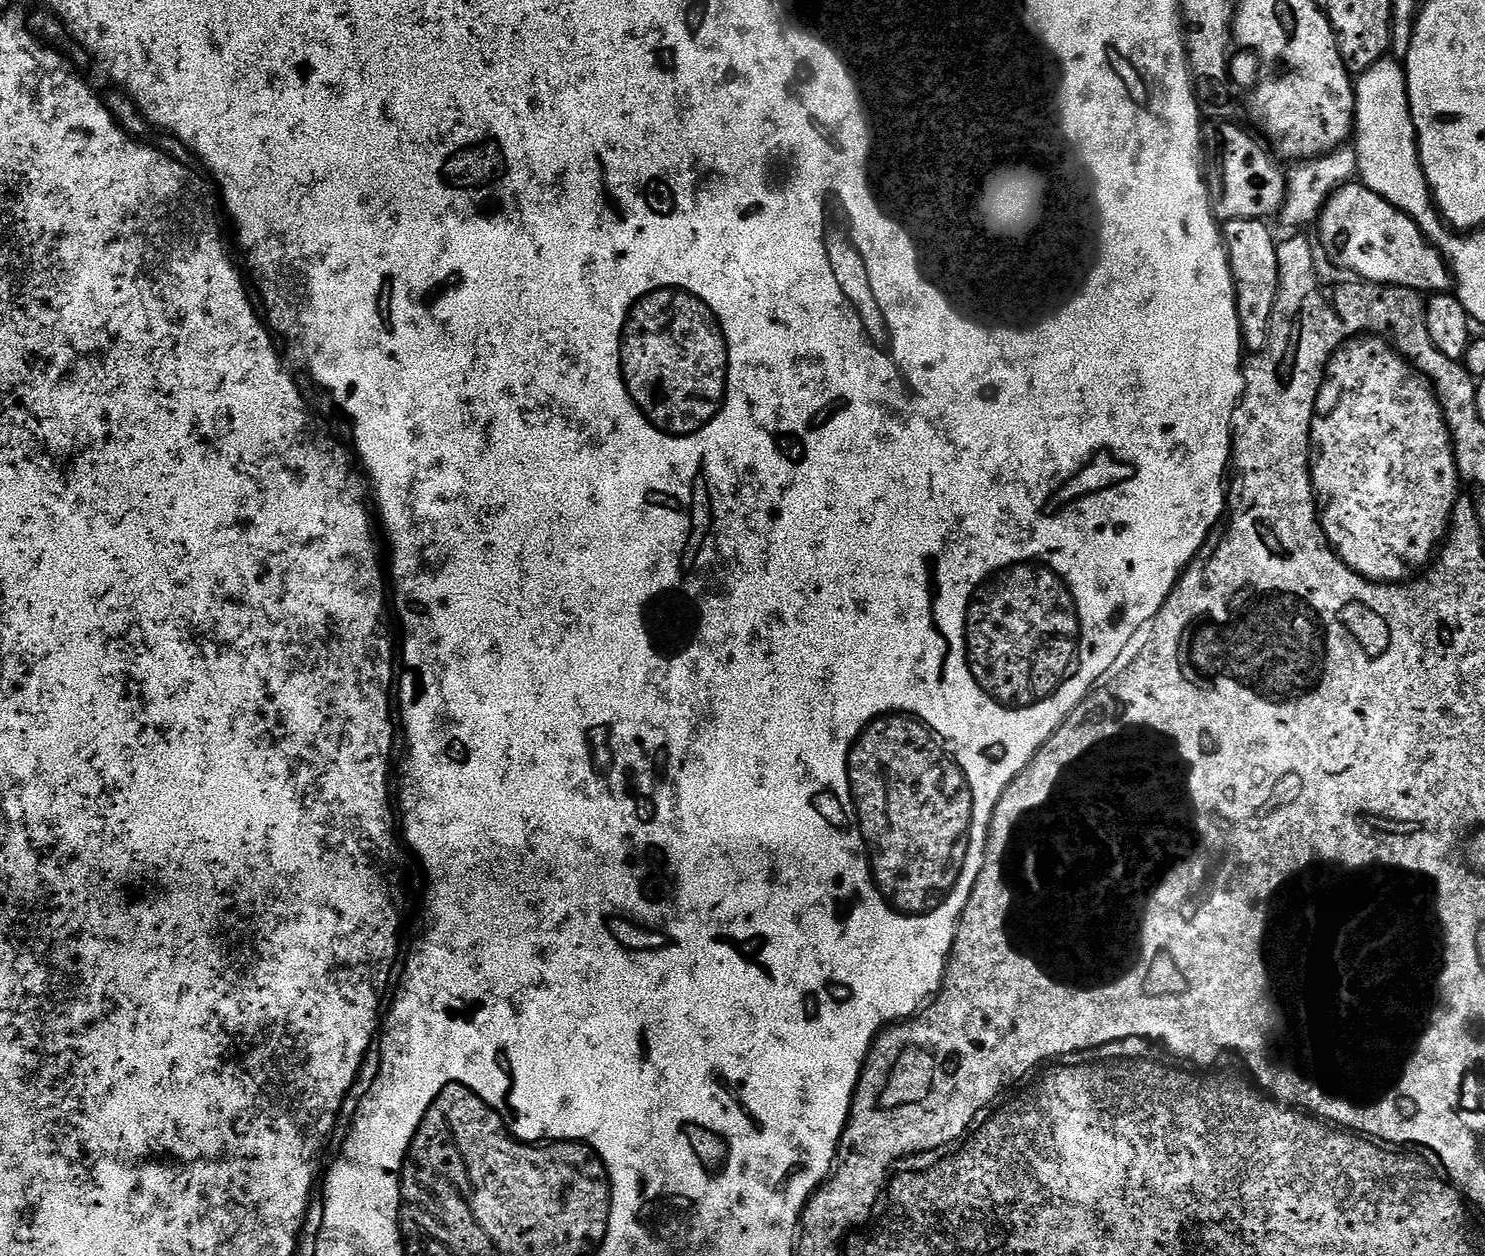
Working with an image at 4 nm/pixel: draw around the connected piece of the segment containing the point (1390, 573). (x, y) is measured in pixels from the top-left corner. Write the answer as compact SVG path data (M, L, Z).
M1360 334L1355 338L1348 338L1348 341L1327 361L1324 383L1316 399L1316 409L1312 419L1310 467L1312 469L1312 493L1316 496L1318 519L1324 530L1324 536L1328 540L1328 547L1350 570L1354 570L1367 580L1376 581L1377 584L1395 584L1423 573L1433 563L1434 553L1447 537L1452 509L1455 508L1456 498L1462 491L1460 471L1456 468L1456 453L1452 446L1452 437L1448 431L1448 424L1444 420L1444 412L1436 400L1435 392L1419 371L1405 360L1384 337L1375 334Z

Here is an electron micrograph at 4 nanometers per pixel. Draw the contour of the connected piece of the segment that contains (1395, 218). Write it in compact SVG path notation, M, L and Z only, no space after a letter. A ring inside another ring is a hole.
M1349 182L1342 185L1333 195L1325 202L1324 210L1318 219L1318 227L1320 226L1320 240L1329 248L1330 251L1336 255L1336 260L1348 272L1353 272L1353 277L1359 278L1361 281L1370 284L1392 284L1398 288L1407 288L1408 291L1417 294L1448 294L1453 291L1454 281L1452 278L1452 271L1448 269L1448 262L1445 260L1443 254L1436 248L1435 244L1425 236L1413 220L1407 216L1405 212L1399 212L1394 206L1390 206L1390 202L1386 202L1386 198L1382 198L1378 194L1374 194L1374 190L1370 190L1366 185L1359 182Z

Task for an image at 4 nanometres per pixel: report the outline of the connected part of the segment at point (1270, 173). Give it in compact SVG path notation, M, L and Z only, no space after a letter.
M1212 118L1209 124L1207 121L1202 132L1202 144L1206 149L1208 197L1212 203L1212 212L1220 222L1267 221L1268 216L1275 217L1284 207L1288 184L1285 169L1279 168L1281 165L1277 157L1259 139L1256 141L1242 129L1228 123L1232 122L1224 118Z

